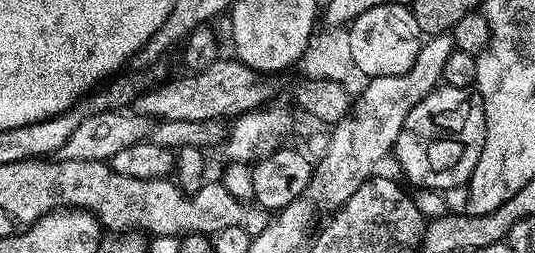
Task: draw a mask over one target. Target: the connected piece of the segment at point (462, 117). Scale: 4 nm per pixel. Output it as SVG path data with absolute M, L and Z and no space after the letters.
M441 84L410 109L391 154L393 158L397 157L402 172L414 182L414 187L448 192L447 190L453 190L456 186L464 187L475 172L475 164L479 164L479 156L485 143L485 113L479 104L469 106L469 96L471 98L469 90Z

